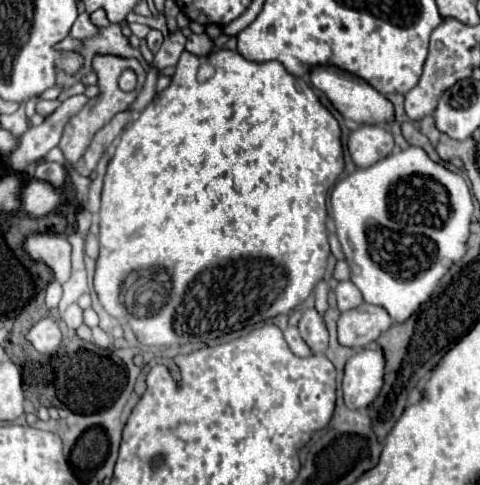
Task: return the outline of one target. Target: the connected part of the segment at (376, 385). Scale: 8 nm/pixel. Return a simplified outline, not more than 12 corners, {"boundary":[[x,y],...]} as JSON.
{"boundary":[[382,349],[348,359],[348,409],[366,409],[384,387]]}

